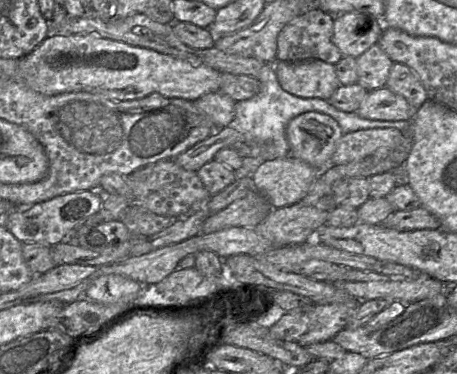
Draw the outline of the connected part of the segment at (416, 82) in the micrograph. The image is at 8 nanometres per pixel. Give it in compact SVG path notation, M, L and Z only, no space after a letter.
M393 63L386 87L403 96L416 111L428 100L427 93L417 75L404 64Z

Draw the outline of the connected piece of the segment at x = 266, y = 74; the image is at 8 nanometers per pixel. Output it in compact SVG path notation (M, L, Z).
M265 63L256 77L261 83L260 91L250 99L237 101L235 105L235 118L231 125L243 136L244 143L254 144L260 149L257 157L243 158L242 166L236 170L236 177L253 176L262 163L276 158L290 155L290 146L286 137L286 127L291 119L309 111L321 112L331 116L342 129L343 134L372 129L396 128L407 131L410 121L381 121L360 117L356 112L343 112L332 106L327 100L320 98L302 98L285 91L277 78L274 63Z

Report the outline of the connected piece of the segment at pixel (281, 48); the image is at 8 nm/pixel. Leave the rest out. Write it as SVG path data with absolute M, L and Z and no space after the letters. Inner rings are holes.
M315 6L288 23L279 33L276 59L286 62L322 60L335 65L343 55L333 42L335 16Z

